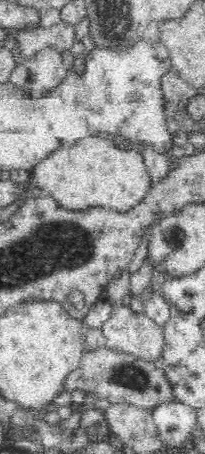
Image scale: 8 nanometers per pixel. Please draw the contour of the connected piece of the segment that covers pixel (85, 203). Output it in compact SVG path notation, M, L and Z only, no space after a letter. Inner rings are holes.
M88 137L69 148L58 148L41 163L30 169L32 189L40 189L67 210L105 208L107 211L126 213L138 205L149 192L150 182L143 158L127 147L116 147L100 137Z

